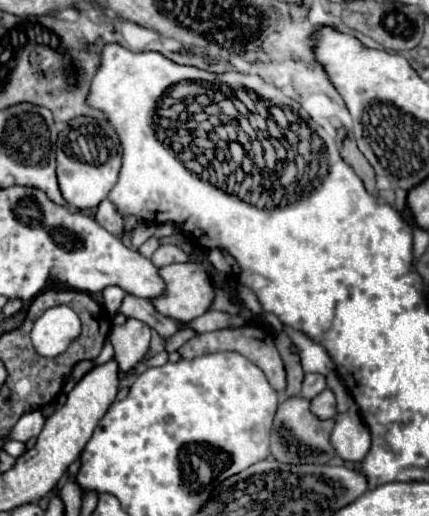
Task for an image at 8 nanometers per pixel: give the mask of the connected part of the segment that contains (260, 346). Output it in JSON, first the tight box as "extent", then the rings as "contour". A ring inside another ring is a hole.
{"extent":[179,325,287,393],"contour":[[[245,325],[245,327],[229,327],[229,329],[221,329],[221,331],[213,331],[213,333],[199,333],[195,339],[187,341],[179,353],[183,355],[183,359],[195,359],[195,357],[201,357],[201,355],[207,355],[207,353],[221,353],[221,351],[235,351],[235,353],[241,353],[243,357],[247,357],[251,363],[255,363],[265,375],[267,375],[267,381],[271,383],[271,387],[277,391],[277,393],[285,393],[287,389],[287,373],[285,373],[285,367],[283,367],[283,359],[273,343],[273,337],[269,333],[265,333],[263,329],[259,327],[253,327],[253,325]]]}

